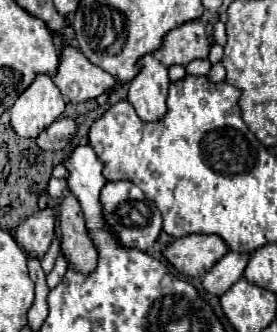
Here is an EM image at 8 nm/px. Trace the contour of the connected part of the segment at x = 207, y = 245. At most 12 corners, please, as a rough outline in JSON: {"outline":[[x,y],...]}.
{"outline":[[188,234],[162,254],[182,276],[204,276],[228,246]]}

